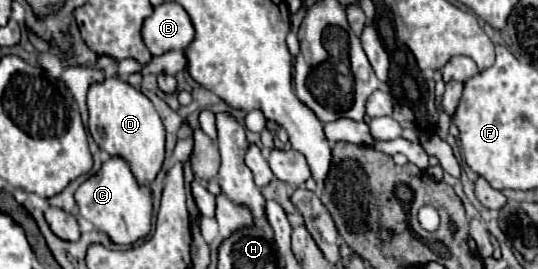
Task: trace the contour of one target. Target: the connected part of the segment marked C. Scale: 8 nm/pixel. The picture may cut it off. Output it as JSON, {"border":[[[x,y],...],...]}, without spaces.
{"border":[[[109,157],[95,175],[91,175],[87,181],[79,185],[79,189],[75,191],[75,201],[79,205],[81,215],[87,221],[91,221],[97,229],[107,233],[113,243],[135,243],[137,239],[145,237],[151,229],[151,187],[137,183],[123,157]]]}

